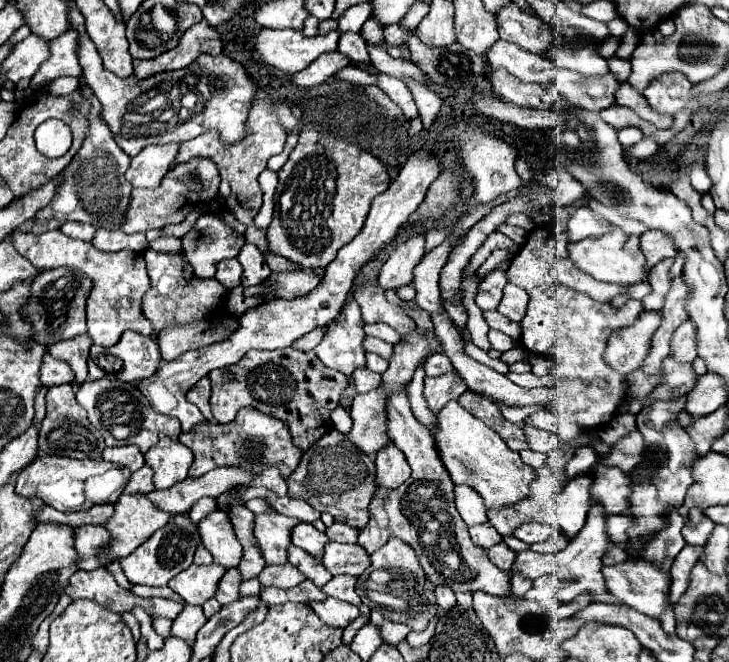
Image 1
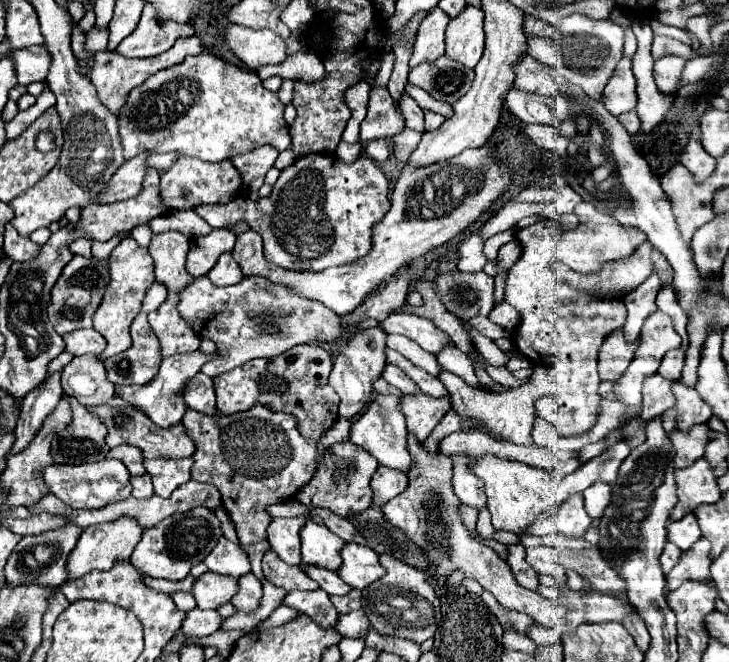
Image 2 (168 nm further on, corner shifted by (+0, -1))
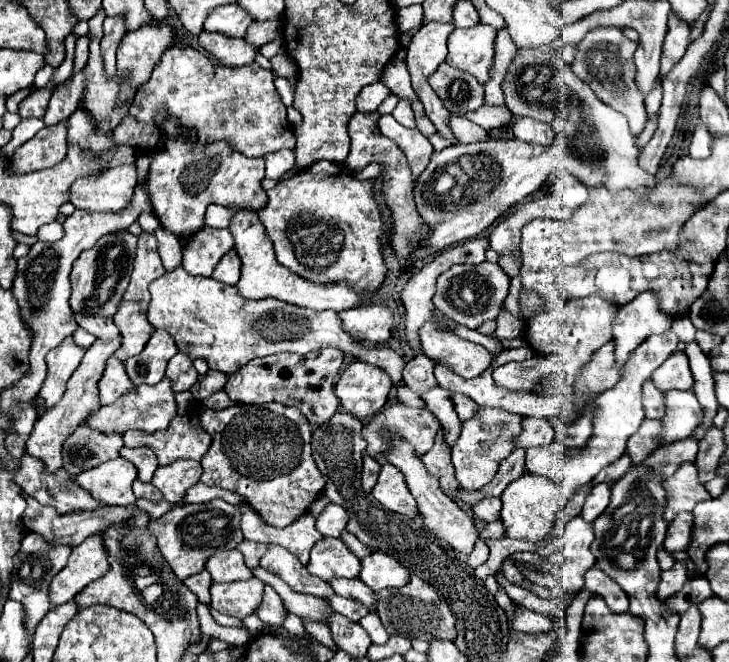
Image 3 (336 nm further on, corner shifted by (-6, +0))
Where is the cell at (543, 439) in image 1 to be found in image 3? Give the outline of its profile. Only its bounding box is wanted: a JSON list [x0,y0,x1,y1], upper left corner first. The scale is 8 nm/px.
[451,407,522,491]

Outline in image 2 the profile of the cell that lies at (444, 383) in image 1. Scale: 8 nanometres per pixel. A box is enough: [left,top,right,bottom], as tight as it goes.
[401,394,449,442]

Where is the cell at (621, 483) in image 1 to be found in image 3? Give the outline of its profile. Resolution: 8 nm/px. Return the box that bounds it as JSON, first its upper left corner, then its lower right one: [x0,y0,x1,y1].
[581,483,611,523]

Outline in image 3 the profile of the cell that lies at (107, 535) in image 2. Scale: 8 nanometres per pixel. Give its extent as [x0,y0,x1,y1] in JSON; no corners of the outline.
[49,533,109,607]

